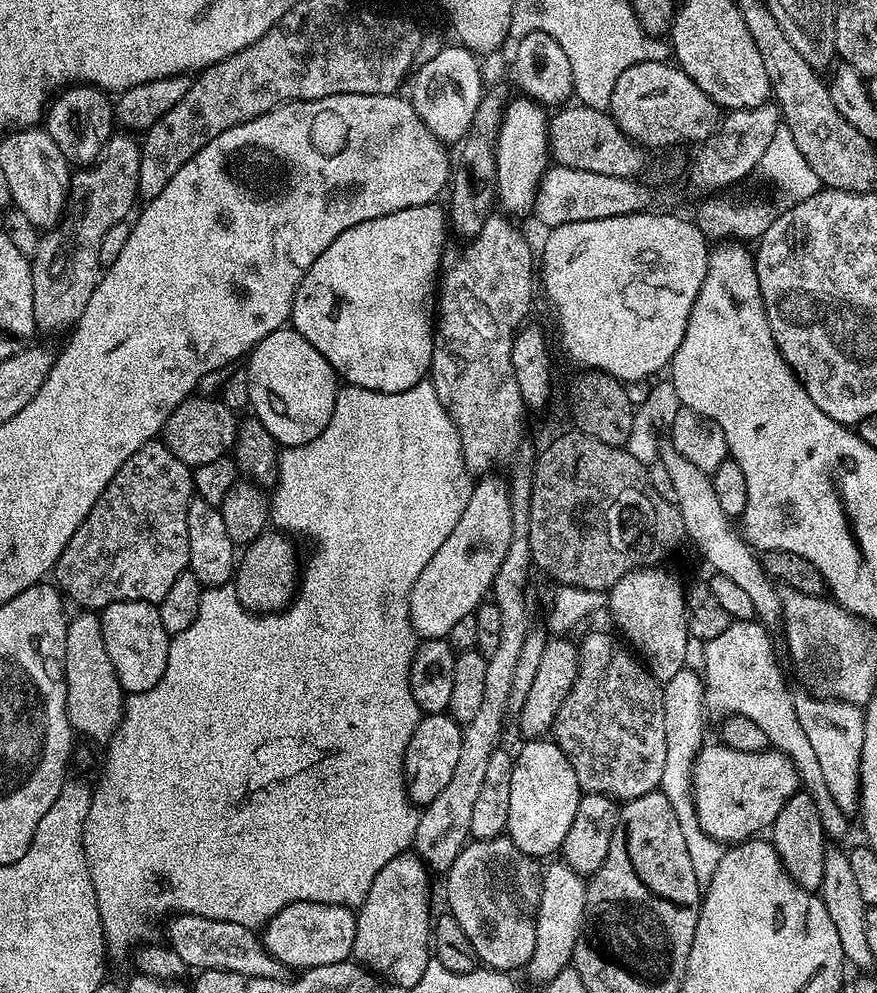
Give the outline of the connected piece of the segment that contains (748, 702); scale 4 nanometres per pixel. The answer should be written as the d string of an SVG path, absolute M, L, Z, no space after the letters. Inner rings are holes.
M739 620L733 621L720 636L705 643L702 667L705 709L719 718L736 715L754 722L762 730L765 741L794 762L801 787L814 799L825 835L829 839L840 838L848 832L849 817L831 797L818 757L799 725L794 711L793 691L784 680L770 636L769 629L759 621Z

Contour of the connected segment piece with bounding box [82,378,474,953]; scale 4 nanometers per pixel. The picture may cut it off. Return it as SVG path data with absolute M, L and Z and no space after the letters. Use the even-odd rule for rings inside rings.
M428 378L419 380L414 386L410 386L410 390L402 390L398 394L386 394L385 392L375 392L351 386L341 387L336 394L334 414L330 418L330 422L326 422L326 430L322 430L322 434L318 434L318 438L314 438L302 446L284 448L280 452L280 469L274 485L276 496L274 492L270 500L271 527L285 534L291 534L293 537L309 536L313 546L316 547L312 552L312 557L308 560L308 565L305 568L303 565L302 575L298 580L298 591L293 595L292 603L278 612L257 614L242 606L235 587L231 583L219 584L217 588L205 588L198 602L198 618L194 618L194 623L187 630L182 630L182 634L173 636L168 641L166 674L162 674L158 686L145 692L131 693L125 699L124 717L120 727L116 729L111 740L107 741L108 753L104 756L104 773L100 776L100 785L95 785L92 793L90 810L86 814L86 822L84 823L82 842L86 854L86 866L90 870L90 878L94 882L94 894L98 900L98 914L102 918L102 926L104 927L104 942L109 953L124 951L127 953L137 941L144 938L139 938L139 936L144 936L148 932L148 916L165 915L164 917L167 917L169 914L193 912L202 918L238 922L247 928L256 930L267 924L270 918L274 918L274 914L278 914L278 910L282 910L294 902L341 904L353 910L359 909L378 872L391 859L401 853L407 853L413 847L420 821L420 812L417 805L413 804L411 798L408 797L408 785L404 782L404 755L406 754L406 746L410 746L410 738L414 734L418 722L422 719L422 713L418 702L414 702L414 694L410 694L410 666L412 665L412 656L416 652L417 641L415 639L404 640L404 628L406 632L406 621L408 620L408 595L414 582L418 582L418 574L422 574L422 570L426 570L430 558L434 558L434 554L438 554L438 546L442 546L442 542L446 542L446 538L450 538L450 530L454 530L454 526L458 526L458 518L462 518L462 510L466 510L466 502L470 502L473 483L474 476L468 471L464 461L458 430L454 426L450 414L446 414L442 402L438 402L438 394L434 390L431 379Z

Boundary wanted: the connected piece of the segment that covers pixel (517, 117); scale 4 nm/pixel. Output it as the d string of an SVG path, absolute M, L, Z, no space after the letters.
M529 98L509 99L504 106L500 133L496 144L496 179L501 185L516 184L516 196L512 192L503 193L503 211L513 217L524 216L533 211L536 203L536 191L542 182L544 173L550 167L548 150L549 113L540 104Z

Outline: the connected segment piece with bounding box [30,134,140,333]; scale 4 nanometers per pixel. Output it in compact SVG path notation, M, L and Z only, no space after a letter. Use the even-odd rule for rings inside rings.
M116 134L96 163L81 167L77 171L80 173L71 177L63 216L41 235L37 252L30 257L34 322L41 333L71 329L82 318L86 302L90 302L90 294L94 294L102 275L99 262L102 238L115 223L127 221L128 211L137 207L139 165L140 144L137 137Z

